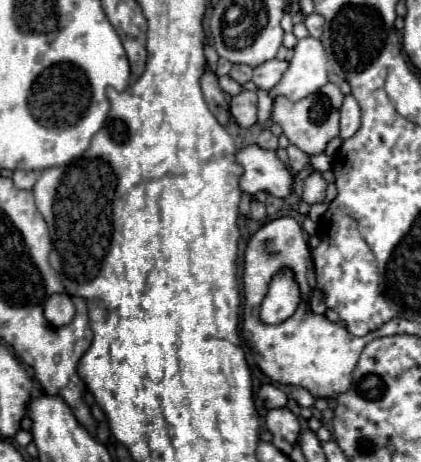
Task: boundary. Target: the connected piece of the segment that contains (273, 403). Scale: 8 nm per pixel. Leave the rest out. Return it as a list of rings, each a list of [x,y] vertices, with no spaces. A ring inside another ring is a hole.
[[[263,384],[257,392],[257,396],[263,400],[267,408],[283,408],[287,404],[287,396],[283,390],[279,390],[273,384]]]

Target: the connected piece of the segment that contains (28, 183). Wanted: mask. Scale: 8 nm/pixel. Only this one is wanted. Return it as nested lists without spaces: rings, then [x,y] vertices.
[[[25,170],[13,172],[13,184],[15,184],[17,188],[31,190],[35,182],[37,182],[37,172],[25,172]]]

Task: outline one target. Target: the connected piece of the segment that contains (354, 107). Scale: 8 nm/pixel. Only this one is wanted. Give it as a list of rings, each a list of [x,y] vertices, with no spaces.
[[[347,94],[345,100],[343,100],[343,106],[341,106],[341,132],[339,132],[339,138],[351,138],[359,126],[361,126],[361,112],[359,112],[359,104],[357,100]]]

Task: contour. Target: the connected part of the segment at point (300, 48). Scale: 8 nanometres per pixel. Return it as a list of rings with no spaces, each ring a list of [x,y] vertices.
[[[309,36],[297,42],[287,72],[269,94],[303,100],[323,84],[327,84],[327,54],[321,40]]]

